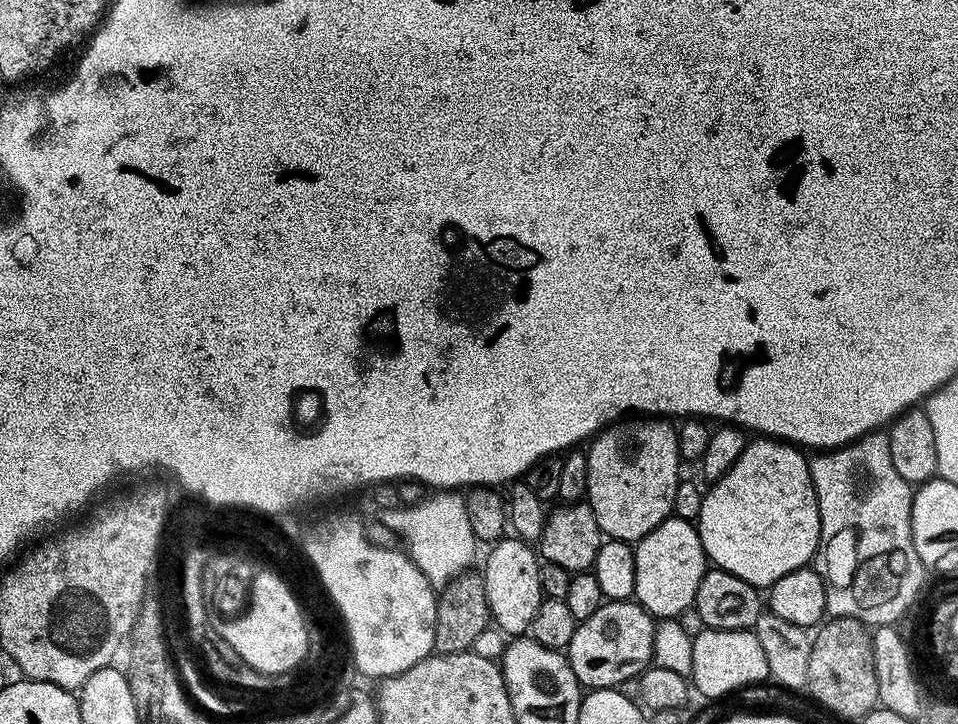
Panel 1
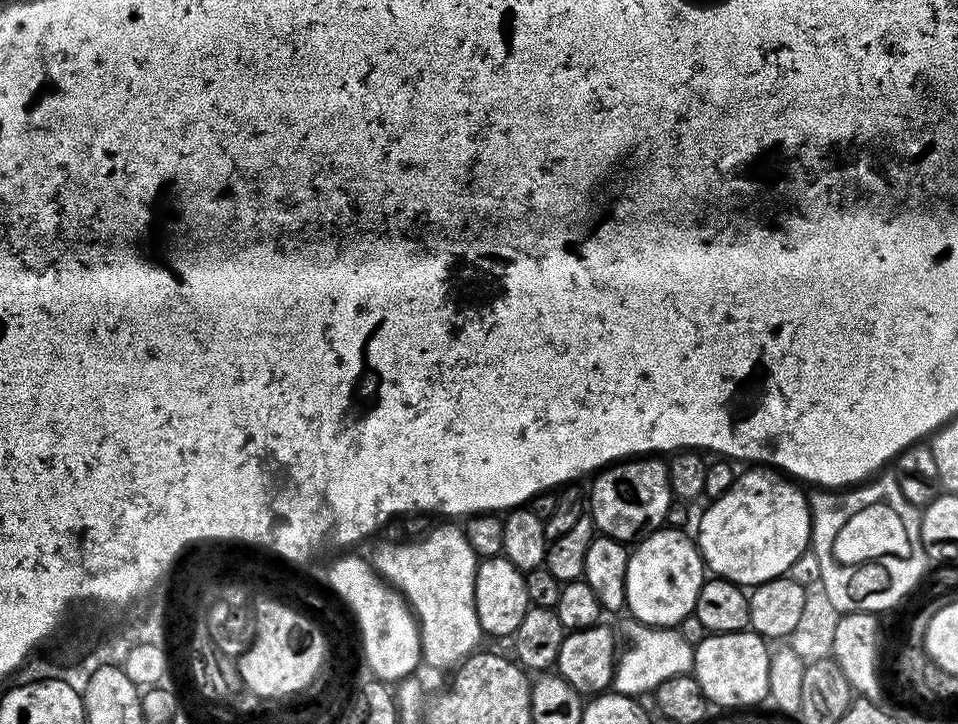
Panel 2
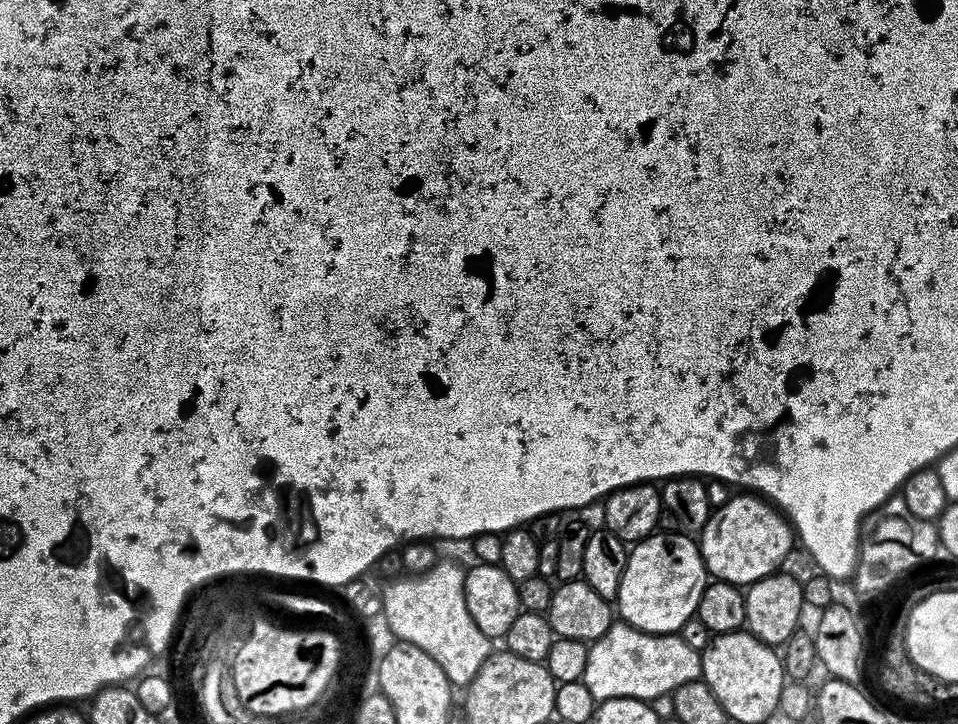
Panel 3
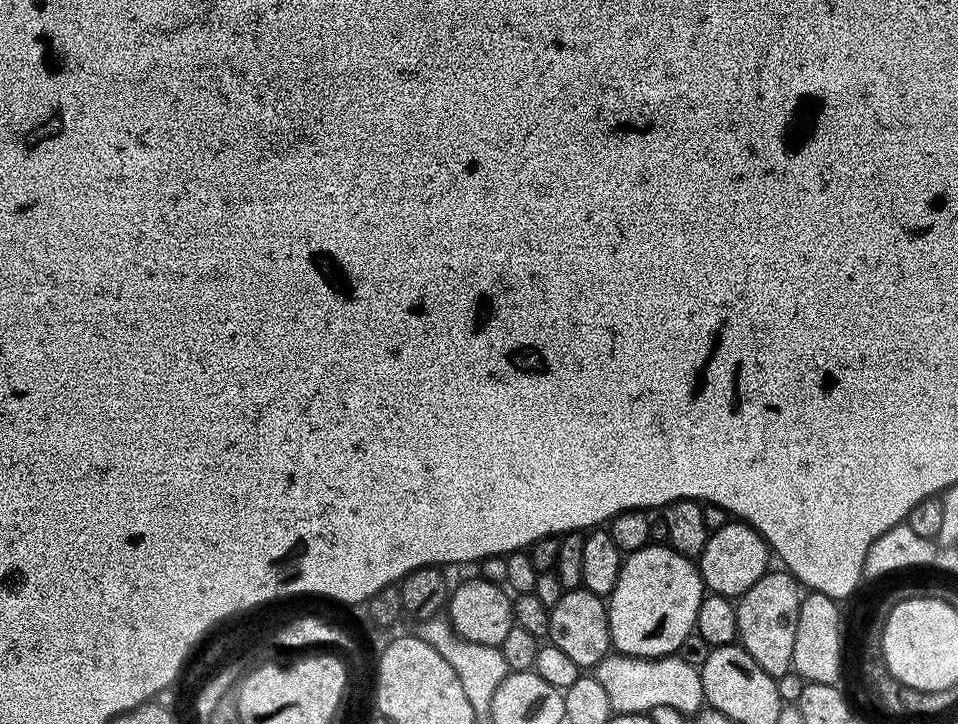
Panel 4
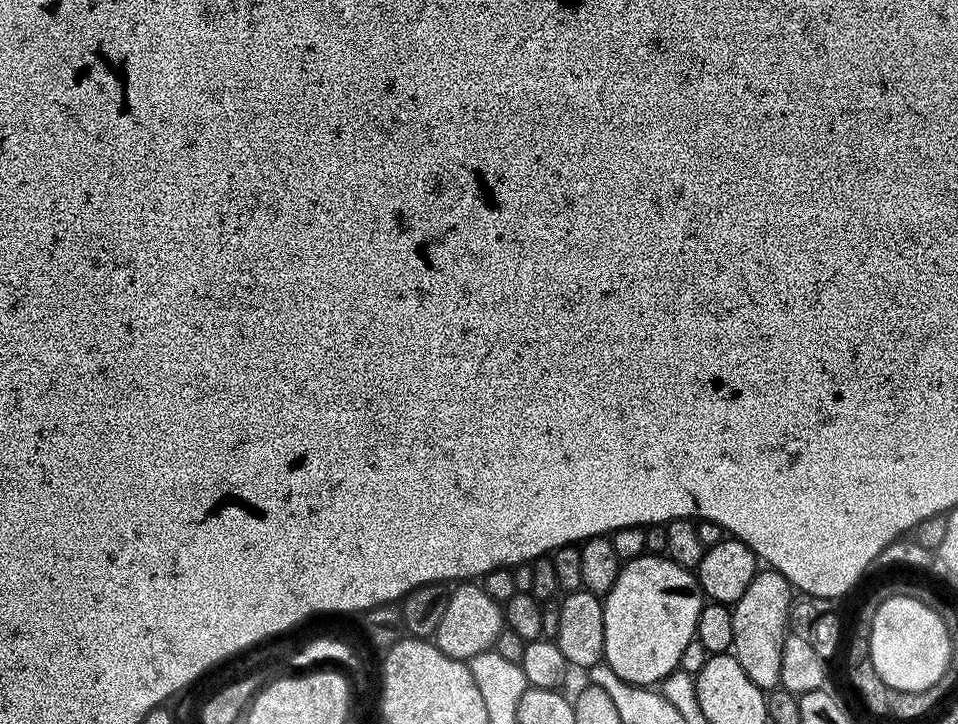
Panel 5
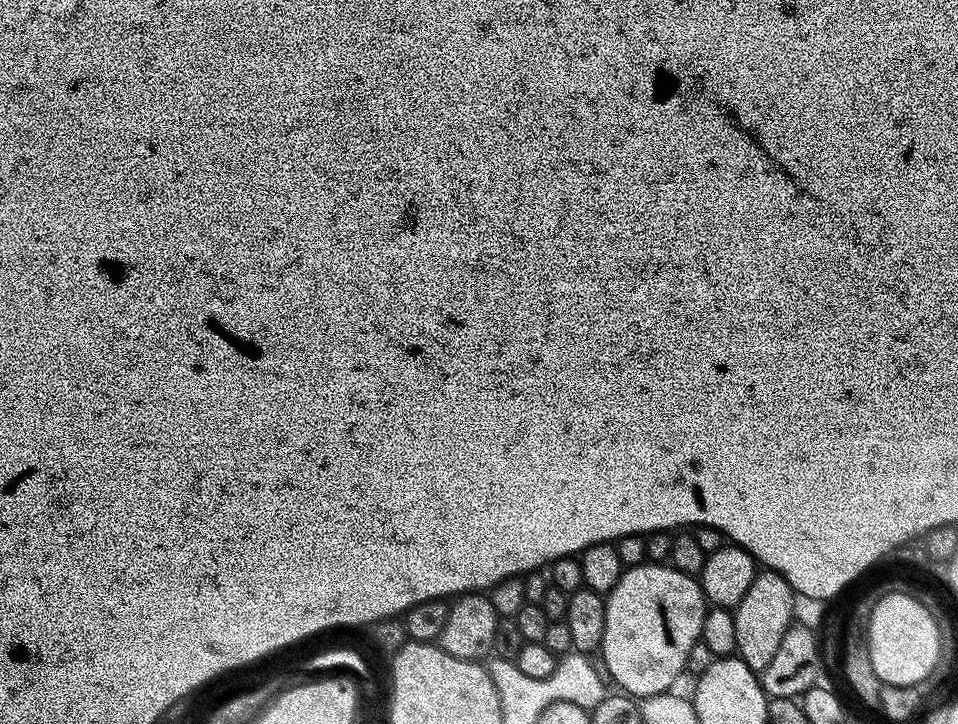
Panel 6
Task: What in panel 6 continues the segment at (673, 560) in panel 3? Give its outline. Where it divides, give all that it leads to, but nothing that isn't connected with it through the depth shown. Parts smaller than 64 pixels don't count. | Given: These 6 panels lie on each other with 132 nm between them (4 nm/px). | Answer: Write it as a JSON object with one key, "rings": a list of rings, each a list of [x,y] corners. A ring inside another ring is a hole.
{"rings":[[[645,562],[639,564],[637,568],[630,568],[620,577],[618,586],[614,586],[612,592],[607,593],[606,603],[606,626],[604,627],[604,642],[602,645],[602,653],[604,652],[604,664],[608,667],[608,672],[621,684],[623,691],[633,698],[643,698],[645,696],[657,696],[659,692],[669,691],[673,687],[672,683],[685,675],[687,666],[687,656],[691,653],[692,647],[697,644],[700,639],[700,631],[702,630],[702,622],[706,611],[706,601],[704,592],[700,588],[700,581],[697,577],[687,576],[686,573],[680,572],[677,568],[669,566],[664,562]]]}

